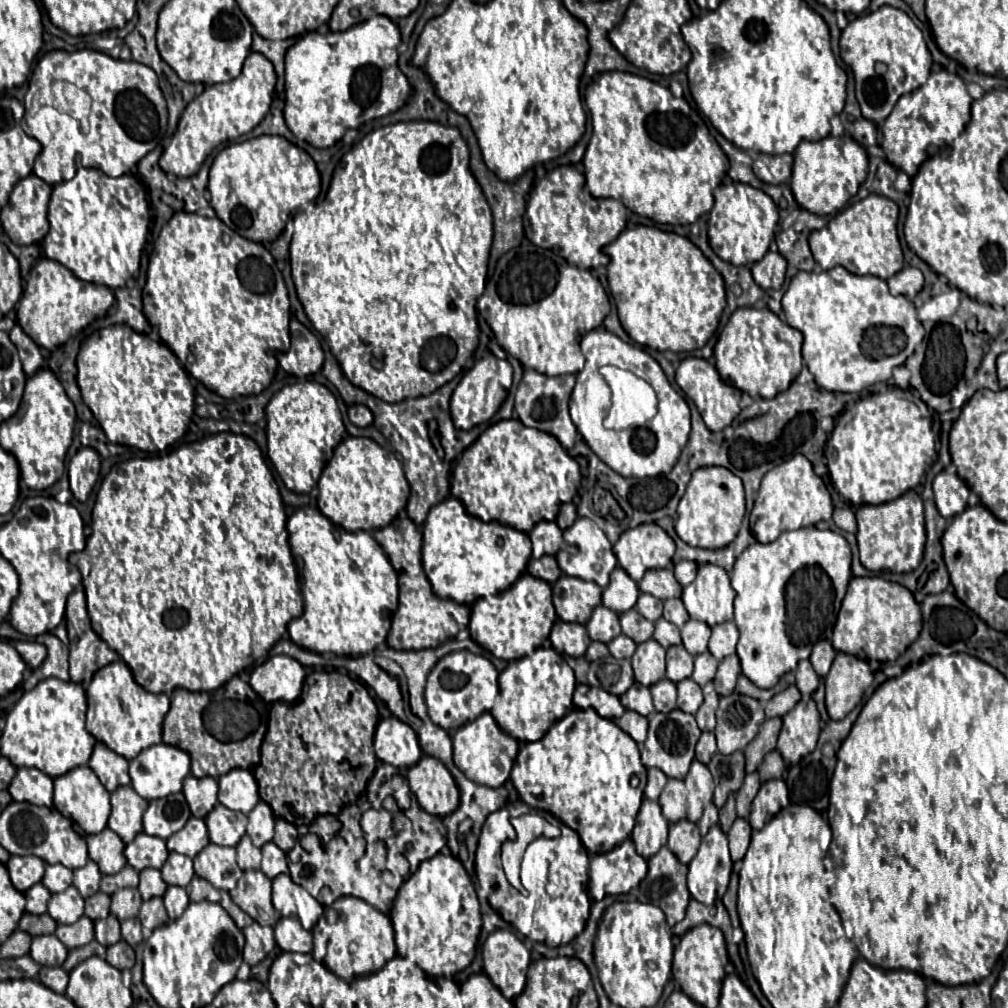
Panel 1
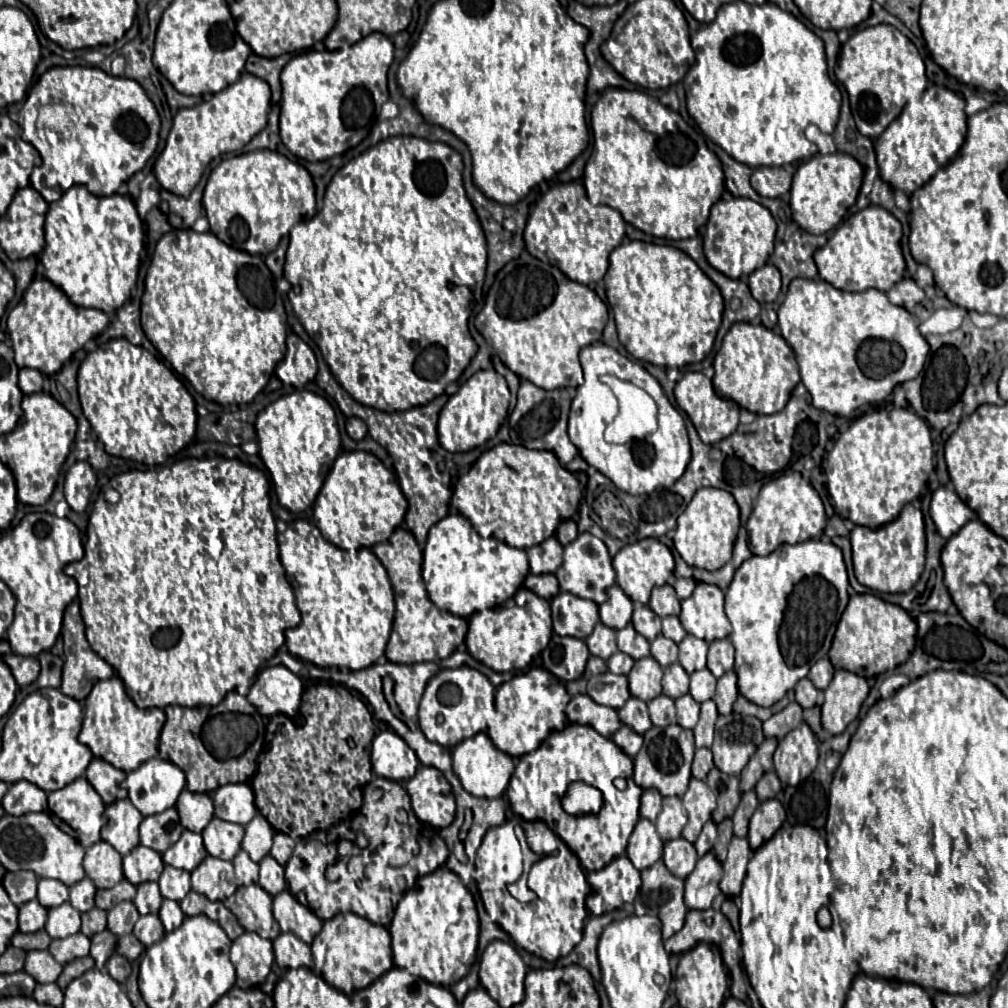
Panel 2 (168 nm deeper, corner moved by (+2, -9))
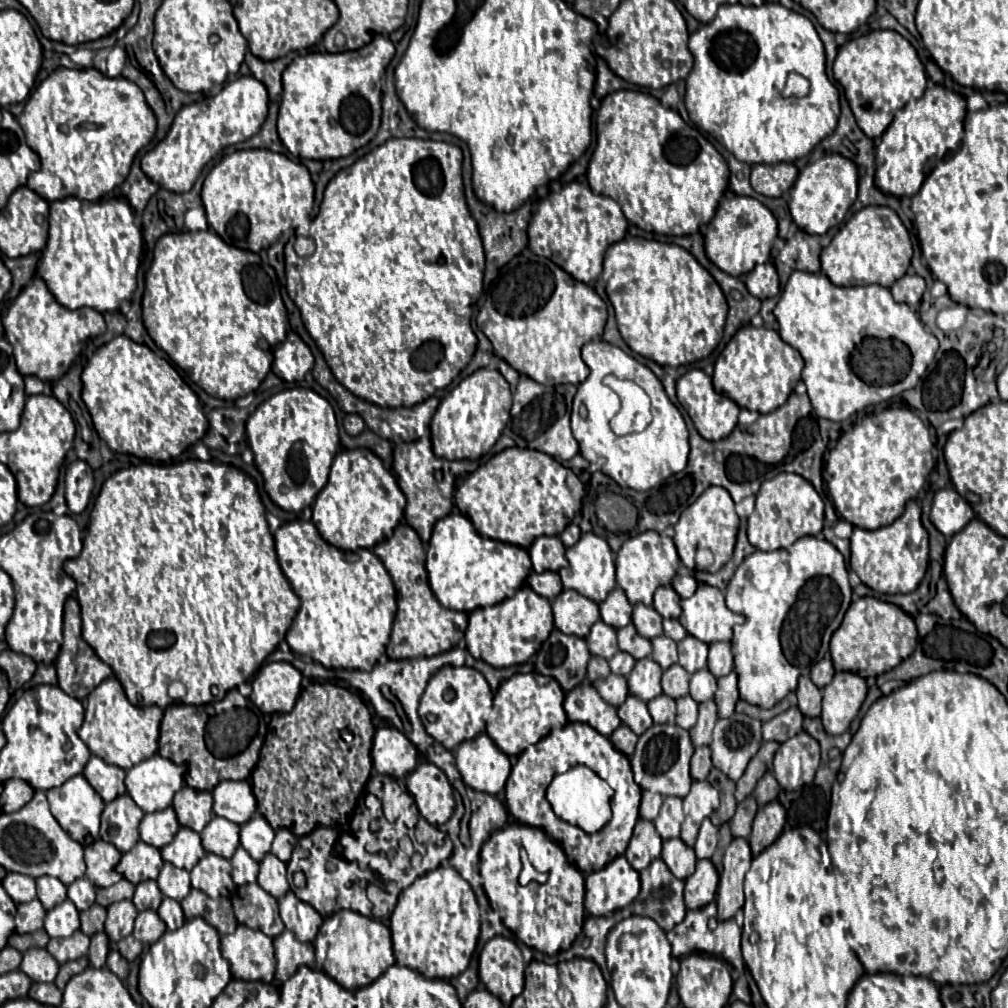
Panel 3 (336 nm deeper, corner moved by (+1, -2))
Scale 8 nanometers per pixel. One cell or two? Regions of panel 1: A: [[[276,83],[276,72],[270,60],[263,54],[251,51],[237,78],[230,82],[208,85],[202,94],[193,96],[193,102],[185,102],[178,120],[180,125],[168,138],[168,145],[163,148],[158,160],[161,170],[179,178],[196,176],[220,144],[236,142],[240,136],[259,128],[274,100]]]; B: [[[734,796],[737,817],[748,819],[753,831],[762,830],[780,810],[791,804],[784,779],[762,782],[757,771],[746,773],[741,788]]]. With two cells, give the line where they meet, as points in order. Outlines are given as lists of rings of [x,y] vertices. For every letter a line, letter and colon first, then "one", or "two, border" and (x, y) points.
A: one
B: two, border (762, 782), (751, 802), (748, 818)

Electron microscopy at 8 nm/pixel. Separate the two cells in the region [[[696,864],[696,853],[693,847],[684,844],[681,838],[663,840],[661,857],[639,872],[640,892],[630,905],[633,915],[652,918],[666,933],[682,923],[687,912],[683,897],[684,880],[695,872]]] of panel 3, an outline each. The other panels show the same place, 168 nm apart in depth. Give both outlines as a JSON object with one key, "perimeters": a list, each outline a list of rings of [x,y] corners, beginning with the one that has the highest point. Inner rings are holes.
{"perimeters":[[[[681,838],[663,840],[661,860],[679,880],[686,880],[695,872],[697,859],[693,847],[684,844]]],[[[658,857],[650,863],[650,866],[639,872],[640,892],[638,897],[630,905],[633,915],[646,916],[652,918],[666,933],[677,924],[682,923],[687,912],[683,891],[685,883],[672,875],[666,863]]]]}

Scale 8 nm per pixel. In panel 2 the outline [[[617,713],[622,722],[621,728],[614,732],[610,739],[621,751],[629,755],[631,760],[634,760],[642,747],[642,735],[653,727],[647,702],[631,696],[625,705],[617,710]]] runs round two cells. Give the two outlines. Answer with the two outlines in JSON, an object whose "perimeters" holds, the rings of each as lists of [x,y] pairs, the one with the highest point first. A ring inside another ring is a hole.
{"perimeters":[[[[638,697],[629,698],[625,705],[617,710],[622,724],[629,725],[637,734],[644,735],[651,727],[651,717],[649,715],[647,702]]],[[[621,724],[621,728],[619,728],[617,732],[614,732],[610,739],[614,741],[615,745],[617,745],[621,751],[629,755],[631,760],[634,760],[643,742],[643,736],[637,734],[633,728],[625,724]]]]}

